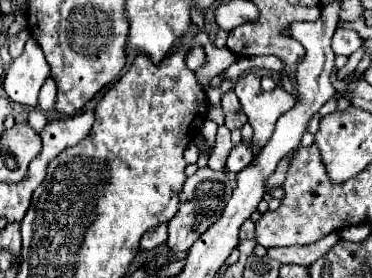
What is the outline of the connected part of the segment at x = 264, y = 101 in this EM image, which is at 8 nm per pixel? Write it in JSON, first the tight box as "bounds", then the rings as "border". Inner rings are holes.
{"bounds":[235,73,295,153],"border":[[[255,73],[239,77],[235,83],[235,93],[243,105],[243,111],[253,125],[253,145],[255,153],[269,141],[275,129],[275,121],[295,105],[295,97],[289,95],[285,89],[277,87],[271,93],[261,91],[259,77]]]}

